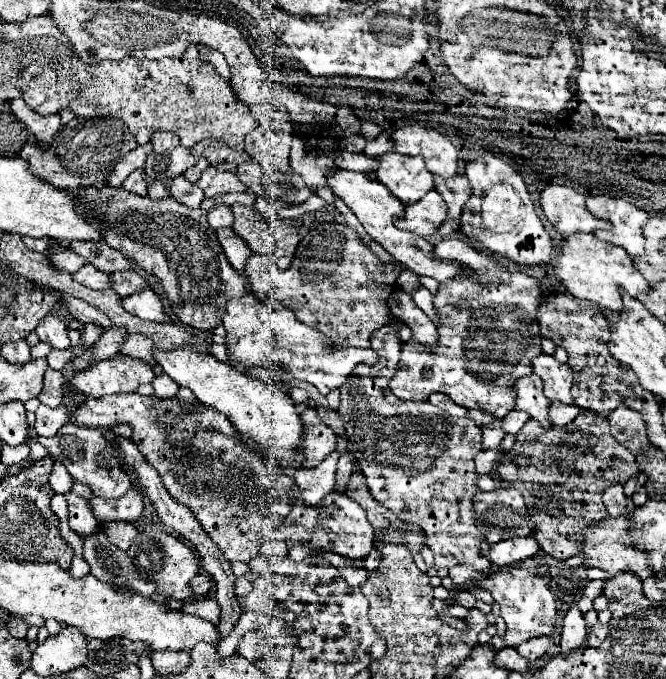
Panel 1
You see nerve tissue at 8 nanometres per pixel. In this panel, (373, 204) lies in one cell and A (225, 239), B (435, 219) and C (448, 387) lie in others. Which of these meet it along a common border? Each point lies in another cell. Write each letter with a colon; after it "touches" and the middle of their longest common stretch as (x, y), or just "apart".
A: apart
B: touches (405, 229)
C: touches (455, 262)

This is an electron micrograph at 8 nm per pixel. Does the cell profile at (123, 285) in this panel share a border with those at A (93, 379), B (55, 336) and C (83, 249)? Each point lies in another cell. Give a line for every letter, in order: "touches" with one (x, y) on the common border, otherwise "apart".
A: apart
B: apart
C: touches (122, 270)

